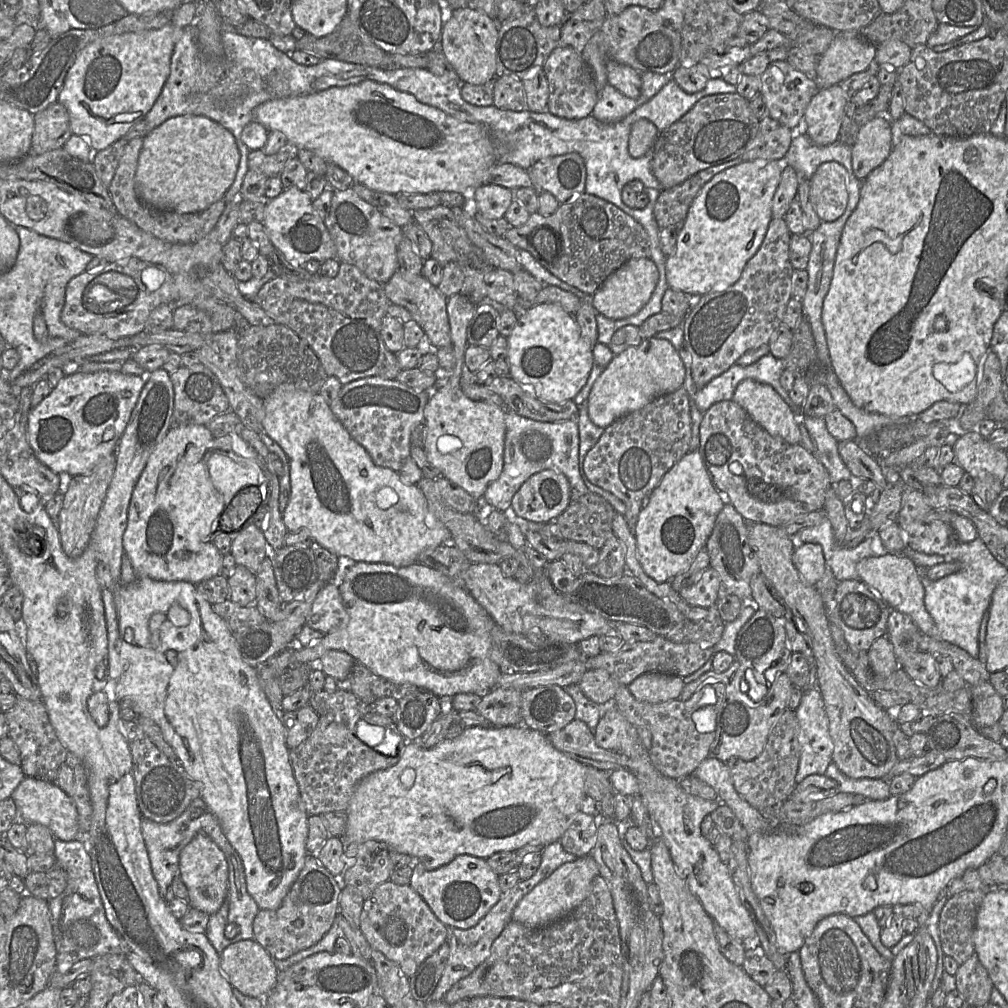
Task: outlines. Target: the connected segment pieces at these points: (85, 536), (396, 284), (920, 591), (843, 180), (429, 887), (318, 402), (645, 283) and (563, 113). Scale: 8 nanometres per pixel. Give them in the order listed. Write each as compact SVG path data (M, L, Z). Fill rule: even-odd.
M115 453L109 454L103 457L89 472L72 477L69 483L57 519L57 529L63 551L70 558L79 557L89 544L114 473L115 464Z
M399 270L383 285L388 299L397 305L405 307L424 330L426 338L434 347L452 345L450 325L447 315L447 297L432 285L422 274L415 279L406 279Z
M903 554L872 555L857 563L859 579L875 591L893 610L907 614L922 634L942 640L938 628L924 603L925 589L916 565Z
M835 161L821 164L810 179L810 198L822 222L838 219L848 203L848 173Z
M458 855L448 864L428 871L420 862L413 868L410 886L423 898L434 915L447 928L469 929L499 901L502 891L499 876L486 859L471 855Z
M282 383L263 399L263 404L264 432L289 458L291 494L282 513L289 532L306 530L315 542L344 561L386 563L396 567L417 563L424 550L451 542L450 531L429 510L420 488L405 483L397 472L377 466L368 451L350 436L320 393Z
M635 258L614 271L592 296L592 306L609 319L623 319L638 313L650 300L658 283L659 272L650 258Z
M566 46L554 49L543 64L548 86L547 110L565 119L580 119L592 115L598 100L598 90L592 71L582 55L574 48Z

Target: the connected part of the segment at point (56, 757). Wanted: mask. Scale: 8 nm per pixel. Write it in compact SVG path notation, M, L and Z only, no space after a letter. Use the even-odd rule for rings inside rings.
M18 697L5 716L9 727L8 736L19 751L24 775L56 784L59 768L67 761L69 752L59 741L42 700L30 701Z

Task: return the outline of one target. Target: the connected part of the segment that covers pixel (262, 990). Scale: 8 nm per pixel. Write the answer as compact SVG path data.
M241 940L224 949L220 968L233 988L250 997L265 997L276 985L279 971L273 958L255 940Z

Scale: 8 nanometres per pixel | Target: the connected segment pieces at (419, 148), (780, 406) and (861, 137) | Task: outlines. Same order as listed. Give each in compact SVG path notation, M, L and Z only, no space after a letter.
M372 80L266 101L255 108L253 120L268 131L281 131L297 148L311 150L325 161L337 164L355 183L393 195L454 191L473 197L476 188L489 184L490 170L496 164L492 142L483 125L456 119L419 102L411 93Z
M745 379L738 384L732 401L742 407L771 436L780 437L788 444L801 444L800 429L791 408L770 385Z
M886 115L873 118L859 130L851 147L854 175L863 181L875 168L880 166L893 149L891 120Z

